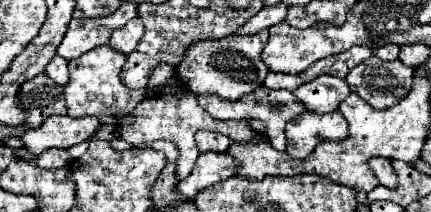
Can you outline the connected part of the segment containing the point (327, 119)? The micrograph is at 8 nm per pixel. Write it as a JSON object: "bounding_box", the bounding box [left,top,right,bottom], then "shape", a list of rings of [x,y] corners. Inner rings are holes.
{"bounding_box":[286,110,348,158],"shape":[[[336,110],[330,114],[302,112],[286,124],[286,152],[292,158],[306,158],[322,140],[346,140],[348,122]]]}

